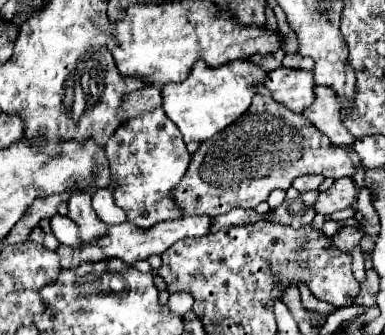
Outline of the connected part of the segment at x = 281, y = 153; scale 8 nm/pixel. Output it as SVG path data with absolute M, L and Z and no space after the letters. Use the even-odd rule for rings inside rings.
M256 95L252 107L222 133L200 143L192 155L186 177L174 189L174 199L184 215L218 217L234 207L254 209L274 189L288 191L300 175L320 173L324 177L350 177L362 167L352 149L336 147L302 113L278 105L272 97Z

